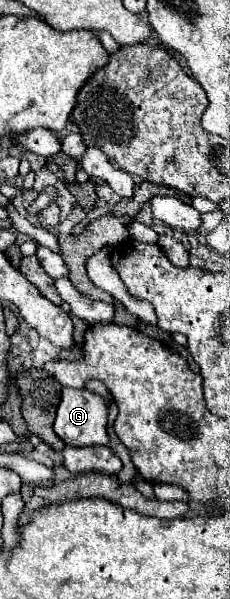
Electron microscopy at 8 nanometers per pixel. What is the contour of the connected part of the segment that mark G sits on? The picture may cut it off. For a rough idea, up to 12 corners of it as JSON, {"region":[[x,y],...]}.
{"region":[[62,389],[54,431],[66,445],[108,445],[108,405]]}

